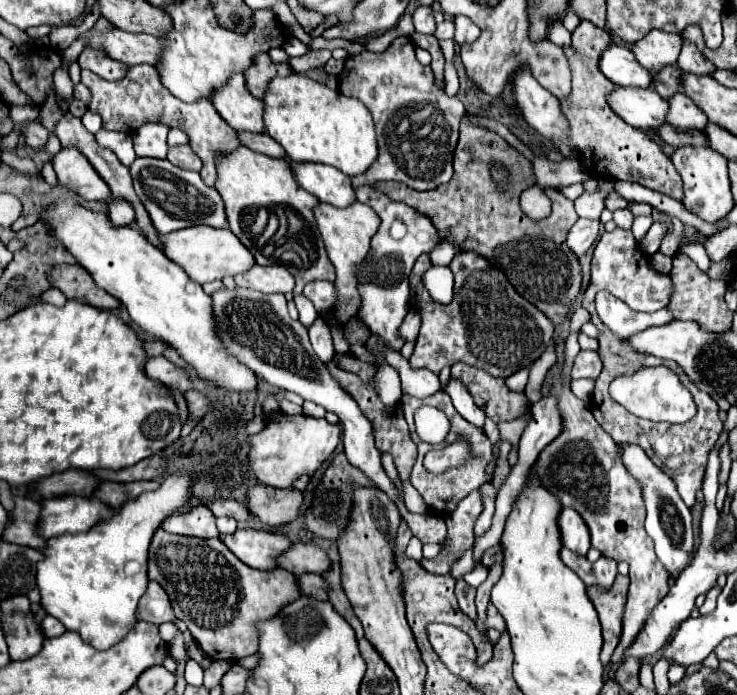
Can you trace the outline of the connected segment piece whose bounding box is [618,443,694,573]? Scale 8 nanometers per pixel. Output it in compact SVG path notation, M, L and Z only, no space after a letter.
M620 443L618 449L622 455L624 467L640 483L640 489L644 495L644 505L646 505L646 533L652 537L652 541L656 545L658 559L664 563L664 567L670 573L684 571L684 567L690 565L690 551L694 549L690 509L680 499L674 481L660 467L656 467L650 461L650 457L646 455L646 451L642 447L630 445L630 443Z

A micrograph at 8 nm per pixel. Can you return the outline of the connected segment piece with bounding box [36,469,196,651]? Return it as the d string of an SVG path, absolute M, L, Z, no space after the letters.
M178 469L156 491L128 501L112 519L98 523L88 533L48 539L46 557L38 563L36 575L44 609L98 651L124 639L138 623L136 607L148 585L150 541L166 517L190 505L194 479L192 469Z

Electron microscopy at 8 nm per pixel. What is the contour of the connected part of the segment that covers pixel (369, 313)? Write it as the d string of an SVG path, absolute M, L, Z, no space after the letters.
M370 185L358 187L356 195L358 195L360 203L370 205L382 219L378 233L372 237L372 249L370 249L366 261L362 263L362 267L358 269L358 281L360 281L358 287L360 287L360 295L362 295L362 305L358 309L358 317L366 323L370 333L382 337L394 349L402 349L404 341L398 335L398 327L404 321L406 311L408 311L410 269L414 267L414 261L422 253L430 253L436 245L440 245L442 237L438 235L438 231L434 229L434 223L426 215L418 213L416 209L408 207L406 203L396 203L396 201L388 199L388 195L384 195L382 191L376 191Z

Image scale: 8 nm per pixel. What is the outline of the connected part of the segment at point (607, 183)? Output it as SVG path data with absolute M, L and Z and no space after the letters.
M598 179L598 189L594 193L582 193L574 205L578 217L588 219L600 219L600 213L604 211L606 197L614 191L614 179Z

